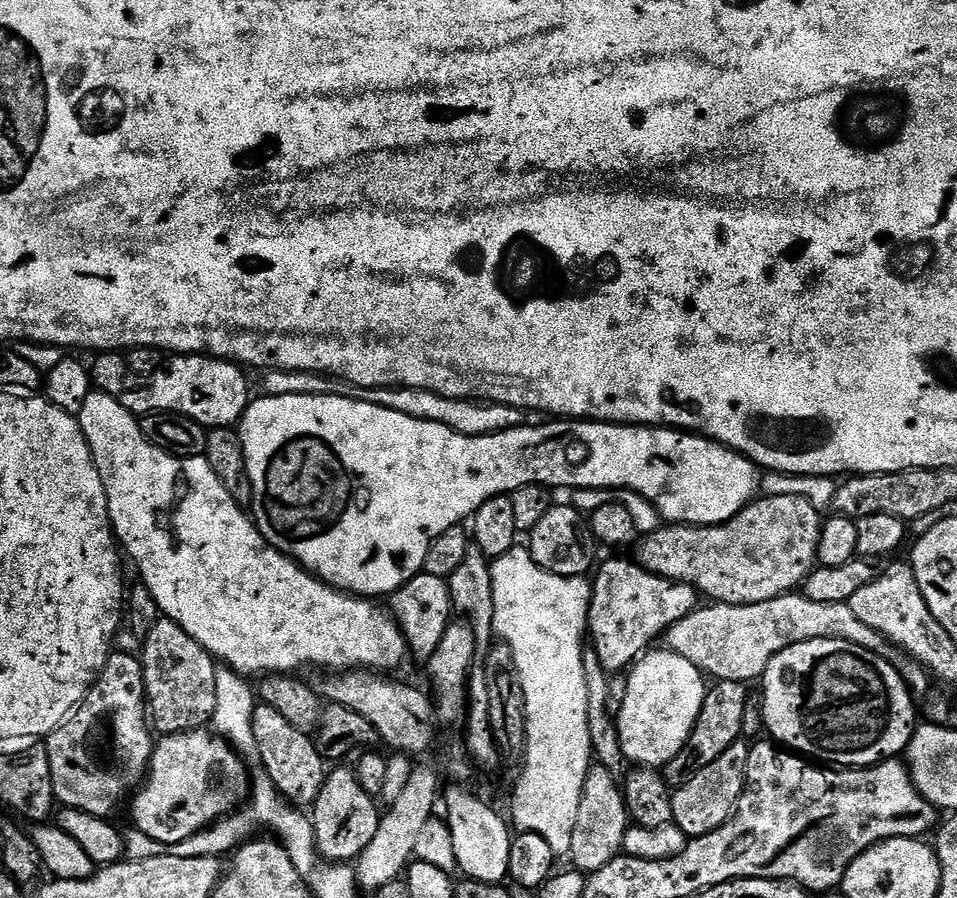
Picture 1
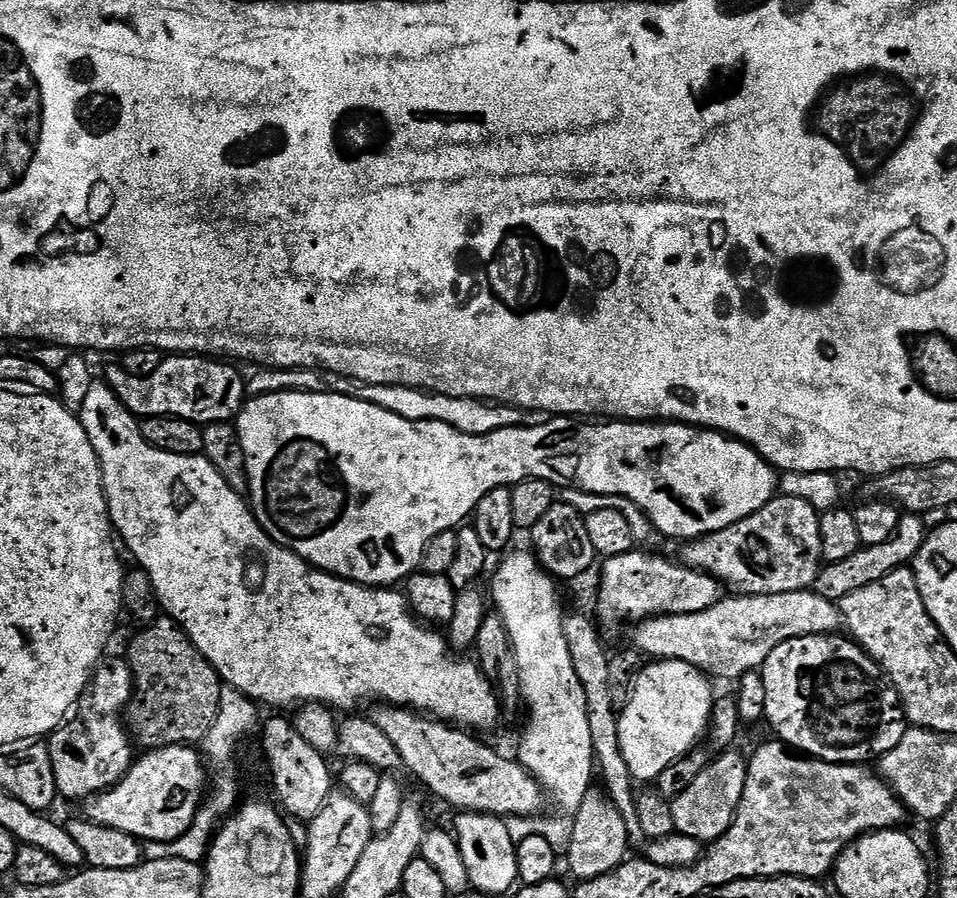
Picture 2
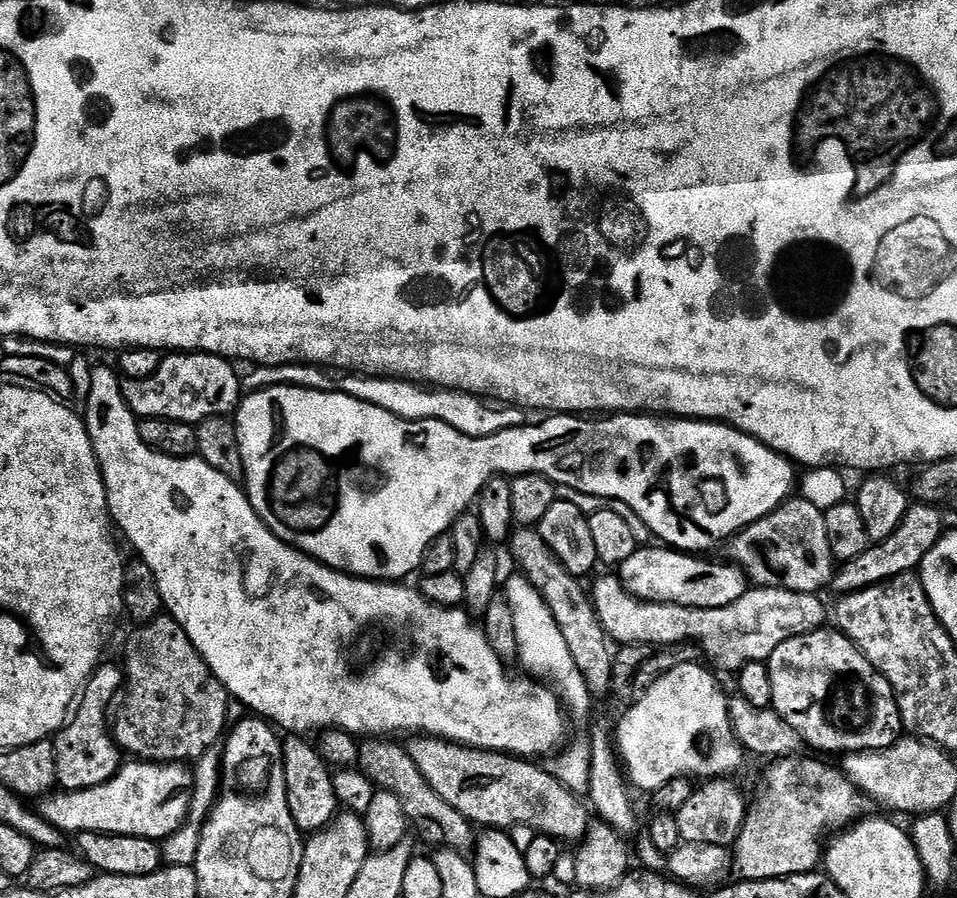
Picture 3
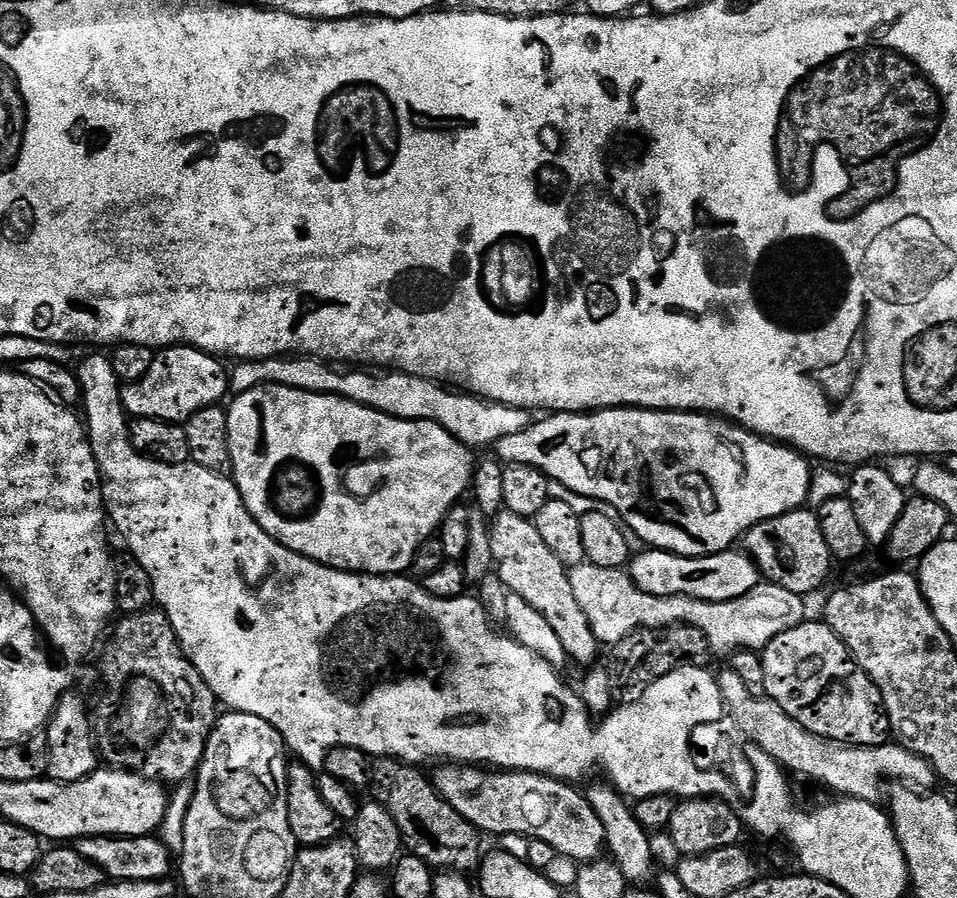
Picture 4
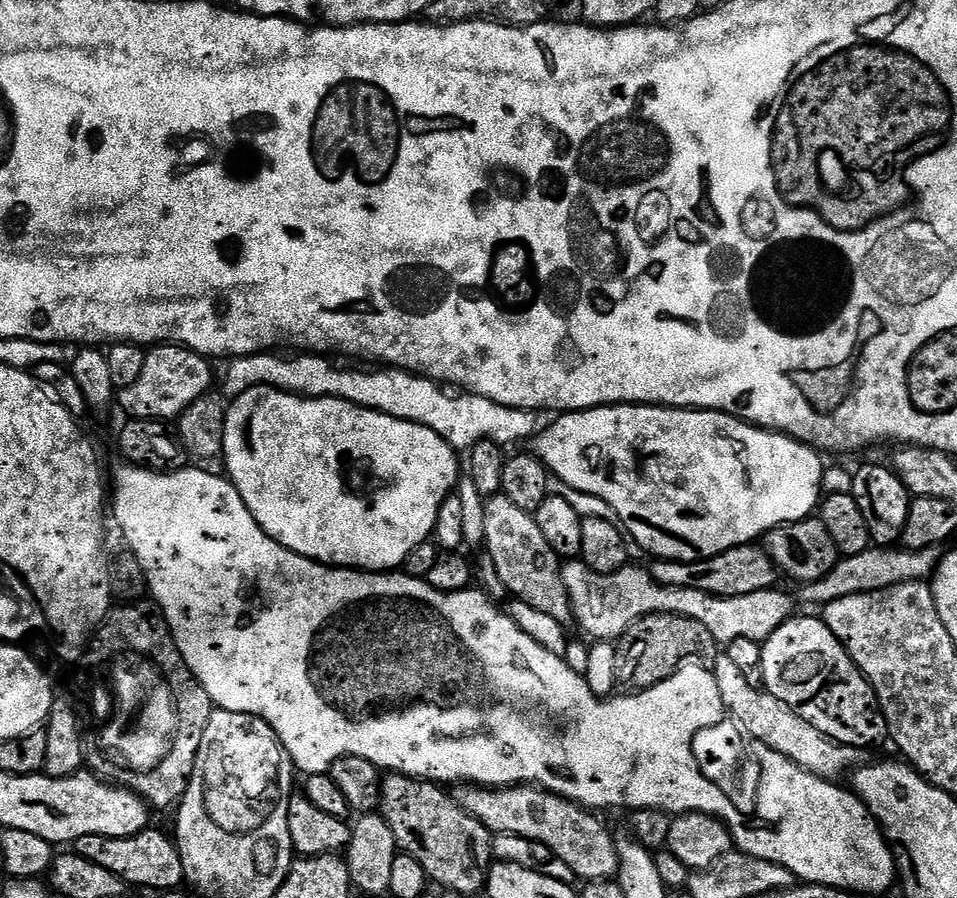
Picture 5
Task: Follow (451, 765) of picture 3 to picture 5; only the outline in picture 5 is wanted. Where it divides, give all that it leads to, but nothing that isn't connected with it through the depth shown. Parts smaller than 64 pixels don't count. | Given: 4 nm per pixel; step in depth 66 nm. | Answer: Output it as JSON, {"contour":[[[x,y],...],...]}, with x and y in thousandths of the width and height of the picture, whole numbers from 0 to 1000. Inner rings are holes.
{"contour":[[[481,875],[475,879],[474,890],[480,900],[487,902],[495,911],[499,911],[499,915],[504,915],[504,920],[508,920],[515,929],[543,931],[546,934],[561,935],[575,942],[578,954],[582,959],[586,958],[600,974],[607,976],[607,981],[639,980],[645,974],[647,955],[643,947],[641,928],[637,929],[631,923],[630,915],[623,910],[626,908],[606,899],[605,895],[588,891],[585,886],[580,886],[578,882],[571,882],[567,878],[559,875],[536,875],[517,880],[501,875]]]}

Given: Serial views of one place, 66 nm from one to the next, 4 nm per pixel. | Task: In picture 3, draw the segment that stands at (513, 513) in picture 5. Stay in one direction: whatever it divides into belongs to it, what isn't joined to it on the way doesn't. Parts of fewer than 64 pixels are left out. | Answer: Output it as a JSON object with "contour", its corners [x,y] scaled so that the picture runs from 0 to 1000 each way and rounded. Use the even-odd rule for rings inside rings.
{"contour":[[[540,587],[533,598],[534,606],[535,619],[543,631],[540,634],[560,654],[562,661],[566,661],[571,675],[575,675],[575,684],[579,684],[579,693],[583,693],[583,702],[587,702],[587,712],[596,723],[596,733],[600,733],[608,755],[612,755],[612,764],[620,776],[633,774],[639,757],[642,762],[642,749],[646,744],[646,718],[633,706],[615,660],[606,651],[609,649],[579,621],[575,608],[566,604],[560,588]]]}

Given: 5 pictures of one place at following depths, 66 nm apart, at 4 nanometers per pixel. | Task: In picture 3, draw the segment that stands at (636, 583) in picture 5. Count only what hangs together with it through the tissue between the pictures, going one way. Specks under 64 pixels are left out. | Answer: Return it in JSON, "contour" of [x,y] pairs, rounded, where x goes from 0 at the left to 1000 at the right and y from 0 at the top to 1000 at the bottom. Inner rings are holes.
{"contour":[[[647,640],[622,643],[623,651],[617,655],[617,667],[623,677],[625,688],[633,702],[633,706],[648,719],[664,719],[680,717],[682,719],[703,719],[724,713],[736,725],[735,734],[745,745],[753,744],[757,748],[772,749],[774,744],[787,737],[801,736],[803,732],[821,715],[831,708],[841,708],[843,704],[856,704],[862,698],[861,673],[856,663],[847,659],[827,659],[820,655],[791,655],[787,654],[771,670],[763,670],[763,675],[753,677],[718,677],[707,673],[689,673],[678,668],[668,668],[659,664]]]}

